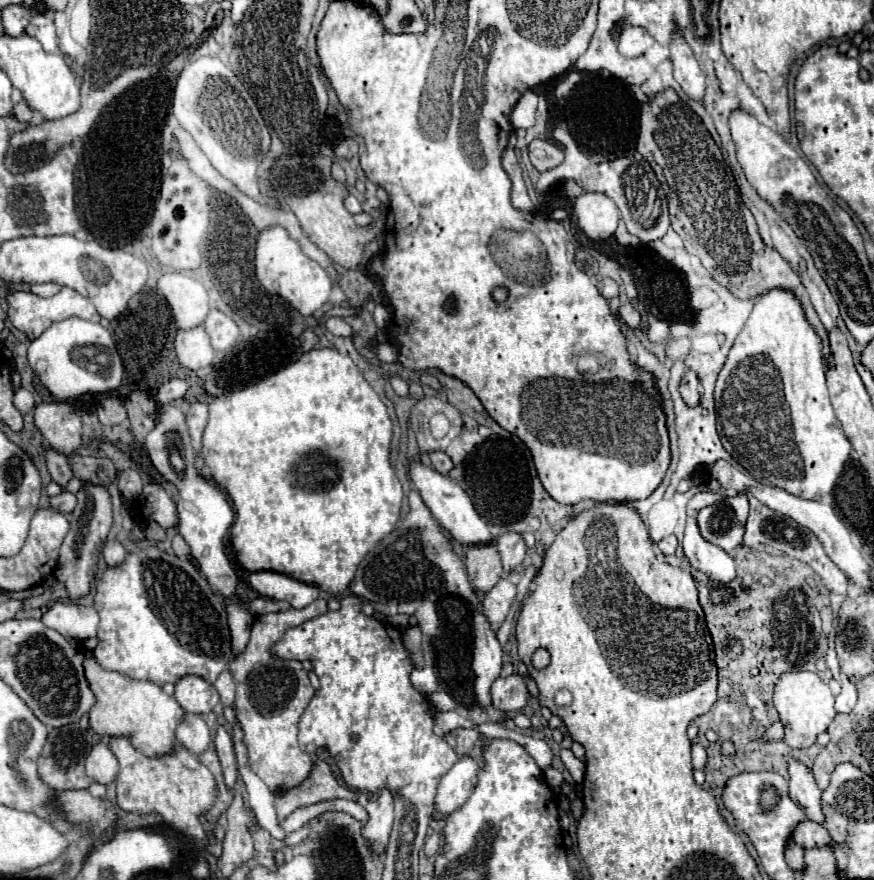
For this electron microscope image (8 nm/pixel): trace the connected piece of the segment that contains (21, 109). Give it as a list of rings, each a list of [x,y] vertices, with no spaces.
[[[22,100],[22,102],[16,104],[14,116],[16,116],[20,122],[32,122],[32,120],[34,120],[34,110],[26,104],[26,100]]]

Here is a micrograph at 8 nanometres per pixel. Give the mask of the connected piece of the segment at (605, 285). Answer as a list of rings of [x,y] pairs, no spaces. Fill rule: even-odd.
[[[604,278],[604,280],[600,280],[596,286],[598,286],[600,294],[606,296],[606,298],[614,298],[614,296],[618,294],[618,284],[616,284],[612,278]]]

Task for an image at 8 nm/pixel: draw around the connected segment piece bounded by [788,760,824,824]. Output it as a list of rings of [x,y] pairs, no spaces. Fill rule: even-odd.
[[[790,760],[788,770],[790,770],[790,798],[798,806],[804,808],[808,820],[822,824],[824,822],[822,804],[820,804],[822,792],[818,790],[812,772],[804,764],[800,764],[796,760]]]

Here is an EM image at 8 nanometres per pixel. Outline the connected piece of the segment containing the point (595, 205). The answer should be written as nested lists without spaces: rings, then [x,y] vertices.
[[[602,192],[580,194],[574,202],[574,214],[578,218],[578,226],[592,240],[610,238],[620,220],[618,206]]]

